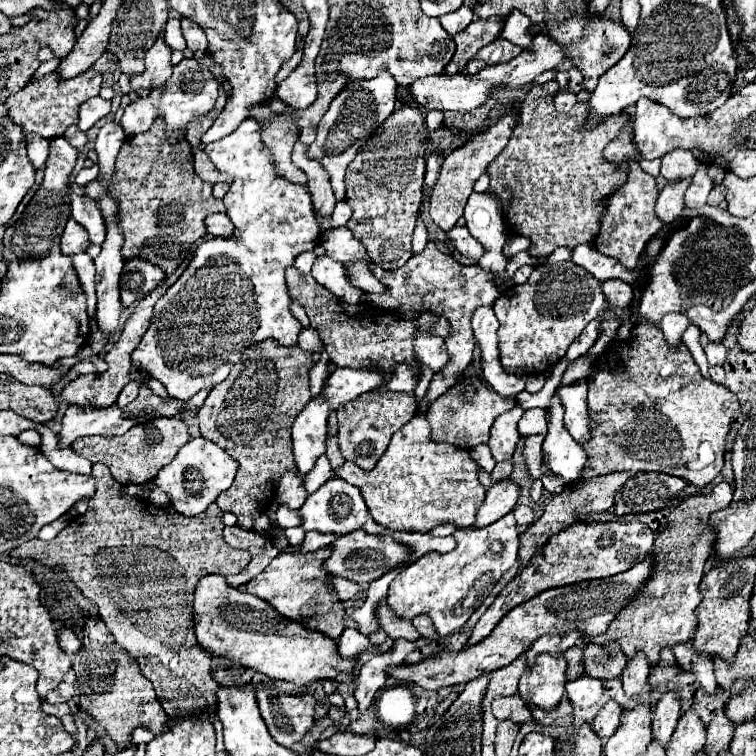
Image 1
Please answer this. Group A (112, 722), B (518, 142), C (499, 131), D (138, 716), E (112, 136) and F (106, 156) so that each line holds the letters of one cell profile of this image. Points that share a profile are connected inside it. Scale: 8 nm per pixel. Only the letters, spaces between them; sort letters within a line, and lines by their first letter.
A D
B
C
E F

